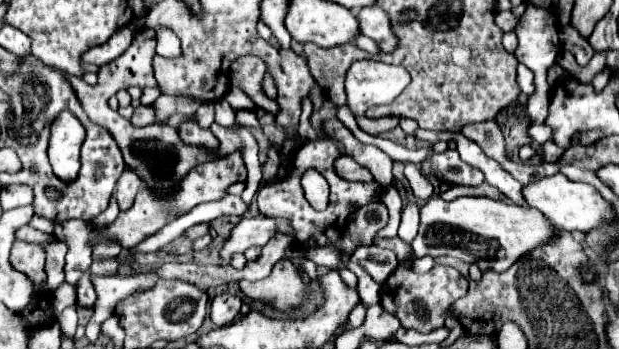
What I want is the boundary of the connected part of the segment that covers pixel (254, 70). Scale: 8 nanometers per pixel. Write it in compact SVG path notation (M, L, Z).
M241 57L231 65L231 85L243 89L261 109L269 107L269 97L263 93L263 75L267 67L257 57Z

